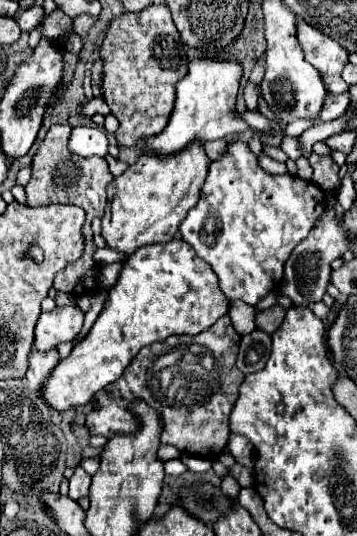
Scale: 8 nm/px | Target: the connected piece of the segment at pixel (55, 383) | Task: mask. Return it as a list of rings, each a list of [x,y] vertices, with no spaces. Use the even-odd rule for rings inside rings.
[[[183,239],[167,245],[143,245],[123,261],[123,271],[109,289],[103,311],[87,337],[73,347],[67,359],[59,361],[43,387],[43,397],[57,411],[87,405],[99,389],[121,377],[141,347],[165,341],[169,335],[197,335],[227,311],[229,301],[219,289],[217,275],[201,257],[193,255],[191,245]]]

